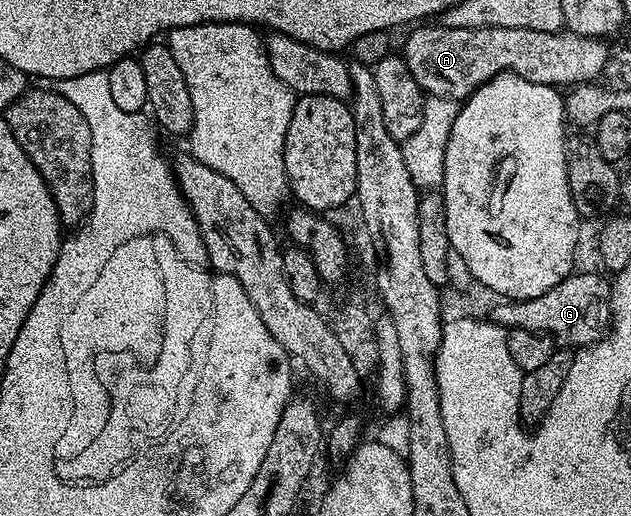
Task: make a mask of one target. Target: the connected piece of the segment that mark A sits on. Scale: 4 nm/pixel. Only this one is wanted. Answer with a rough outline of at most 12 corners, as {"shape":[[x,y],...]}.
{"shape":[[568,30],[410,32],[403,55],[429,96],[458,102],[501,72],[593,82],[611,55]]}

